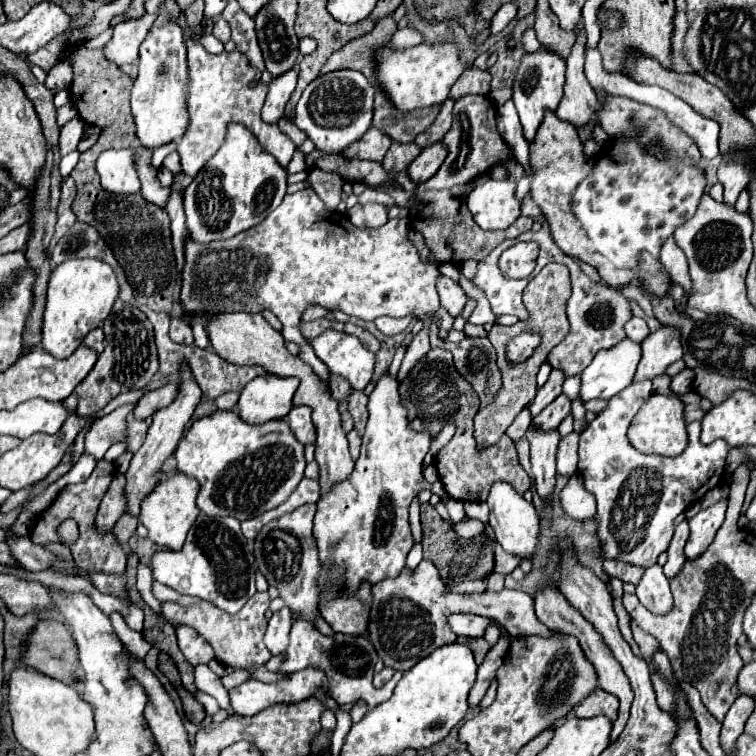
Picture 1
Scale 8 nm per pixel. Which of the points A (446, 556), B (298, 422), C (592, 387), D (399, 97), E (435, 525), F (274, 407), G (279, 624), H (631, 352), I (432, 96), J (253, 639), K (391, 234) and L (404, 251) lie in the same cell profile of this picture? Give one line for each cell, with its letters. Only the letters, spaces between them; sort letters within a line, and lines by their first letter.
A E
B
C H
D I
F
G
J
K L

